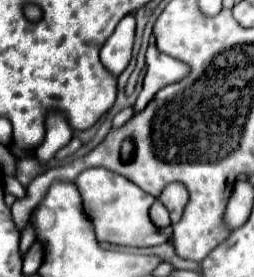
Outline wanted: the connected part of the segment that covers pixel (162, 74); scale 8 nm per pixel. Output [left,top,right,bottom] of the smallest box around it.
[133,46,189,114]

